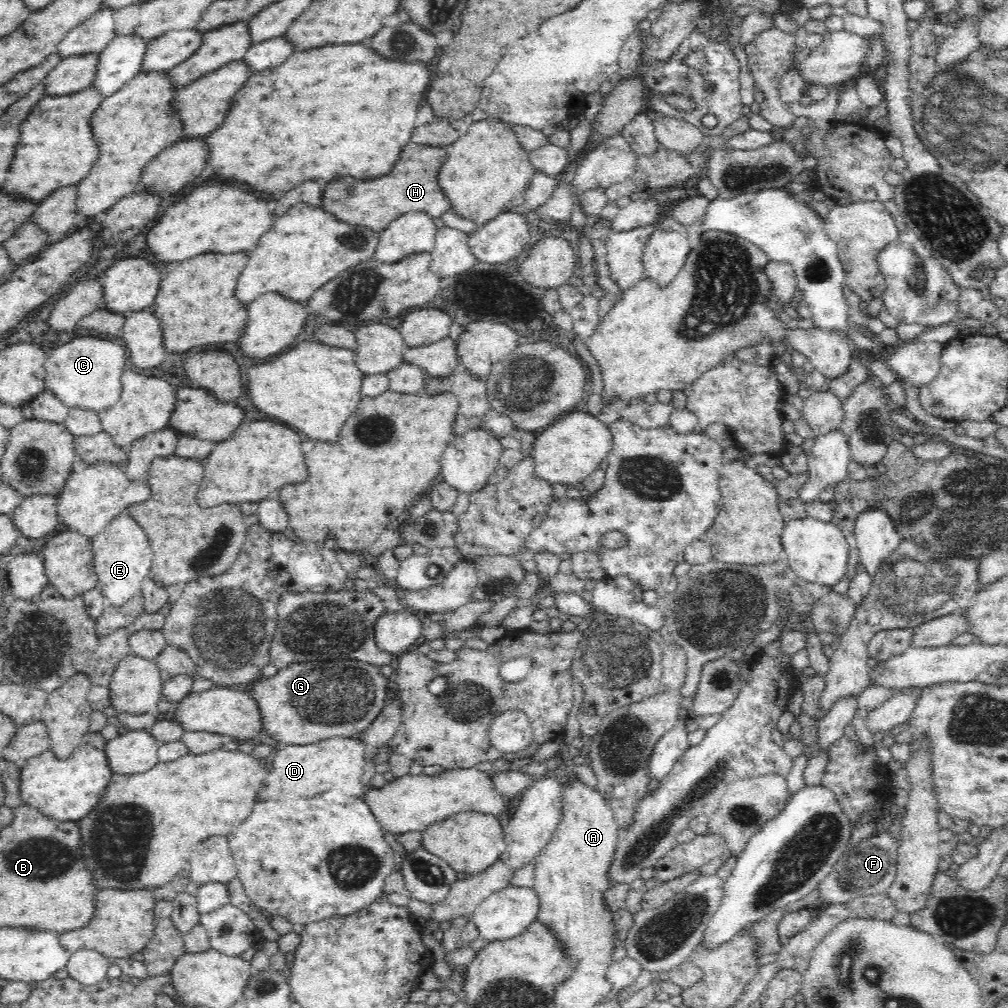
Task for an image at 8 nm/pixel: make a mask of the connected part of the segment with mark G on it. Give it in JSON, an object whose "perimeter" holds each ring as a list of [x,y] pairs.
{"perimeter":[[[356,660],[310,662],[291,665],[278,671],[273,677],[255,682],[248,692],[261,707],[265,731],[273,739],[288,745],[306,746],[330,738],[356,738],[377,720],[387,706],[388,678],[380,672],[380,667]]]}

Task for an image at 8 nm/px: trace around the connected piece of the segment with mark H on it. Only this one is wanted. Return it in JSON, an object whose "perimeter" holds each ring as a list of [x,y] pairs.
{"perimeter":[[[408,144],[385,176],[368,181],[342,178],[338,182],[330,182],[322,192],[320,208],[334,215],[343,224],[358,226],[376,236],[386,230],[394,219],[409,213],[426,213],[433,219],[441,217],[451,211],[450,201],[446,199],[438,183],[438,172],[445,162],[445,156],[444,148]]]}

